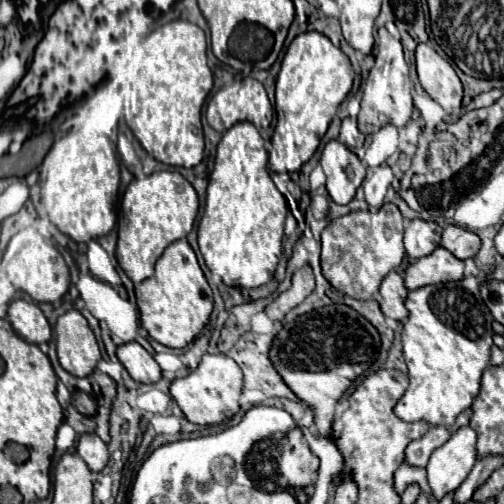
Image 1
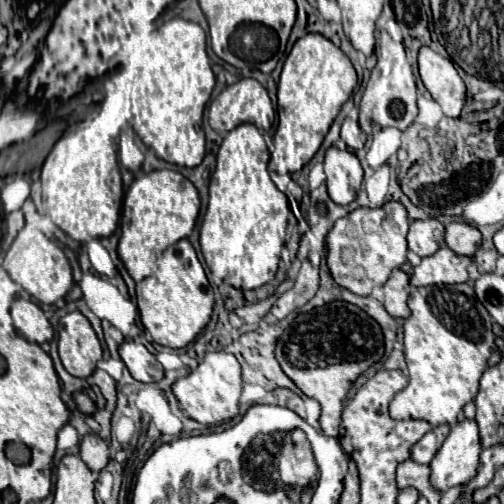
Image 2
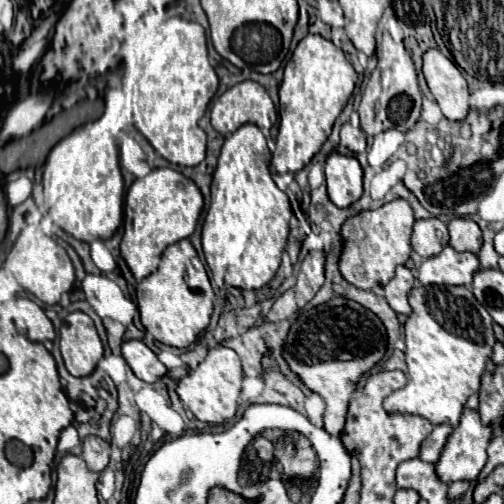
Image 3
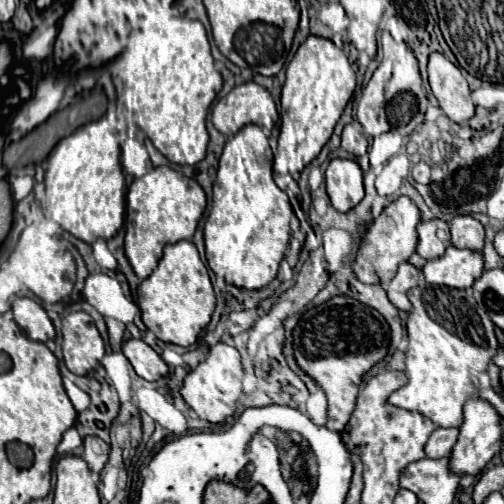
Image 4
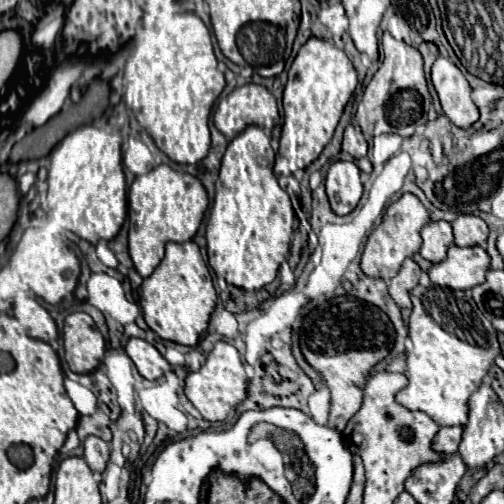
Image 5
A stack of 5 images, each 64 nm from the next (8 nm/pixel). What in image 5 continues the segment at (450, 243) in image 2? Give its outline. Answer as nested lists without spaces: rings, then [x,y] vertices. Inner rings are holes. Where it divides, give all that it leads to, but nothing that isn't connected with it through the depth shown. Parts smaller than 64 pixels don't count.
[[[460,214],[454,222],[454,244],[456,246],[484,246],[488,238],[488,226],[480,216]]]

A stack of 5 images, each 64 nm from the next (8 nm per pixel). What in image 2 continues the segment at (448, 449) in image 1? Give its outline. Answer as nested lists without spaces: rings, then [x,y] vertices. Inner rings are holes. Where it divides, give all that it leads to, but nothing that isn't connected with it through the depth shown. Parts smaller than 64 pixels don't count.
[[[462,418],[444,440],[442,448],[430,462],[432,484],[446,492],[452,486],[472,480],[480,466],[480,432],[474,418]]]

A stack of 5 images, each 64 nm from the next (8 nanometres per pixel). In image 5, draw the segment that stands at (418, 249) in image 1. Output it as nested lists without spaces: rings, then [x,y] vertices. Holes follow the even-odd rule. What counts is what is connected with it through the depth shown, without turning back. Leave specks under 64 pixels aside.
[[[444,220],[438,222],[430,222],[424,230],[422,230],[422,248],[420,254],[430,260],[432,264],[442,262],[446,258],[446,250],[448,246],[454,242],[454,234],[452,234],[452,226]]]

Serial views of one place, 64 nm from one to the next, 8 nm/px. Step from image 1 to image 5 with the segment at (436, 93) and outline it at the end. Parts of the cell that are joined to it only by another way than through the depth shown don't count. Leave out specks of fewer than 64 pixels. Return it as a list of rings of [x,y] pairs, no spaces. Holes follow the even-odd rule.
[[[438,58],[432,66],[432,84],[440,96],[444,114],[460,128],[470,128],[478,118],[478,106],[470,98],[470,84],[454,62]]]

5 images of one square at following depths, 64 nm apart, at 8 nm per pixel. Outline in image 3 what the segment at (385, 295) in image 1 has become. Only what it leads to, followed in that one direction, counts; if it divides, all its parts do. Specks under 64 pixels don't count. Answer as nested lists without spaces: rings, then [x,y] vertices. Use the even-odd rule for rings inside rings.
[[[398,266],[396,268],[396,276],[384,286],[384,294],[388,304],[392,306],[394,312],[398,314],[410,314],[410,304],[408,304],[408,292],[410,288],[416,284],[416,278],[412,280],[412,270],[408,270],[406,266]]]

